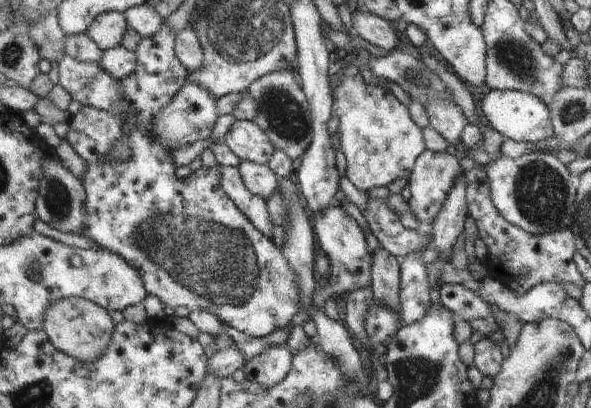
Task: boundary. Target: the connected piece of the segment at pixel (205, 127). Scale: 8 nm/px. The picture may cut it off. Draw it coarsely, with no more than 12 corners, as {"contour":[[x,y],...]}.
{"contour":[[187,82],[156,115],[169,152],[210,139],[217,98]]}

